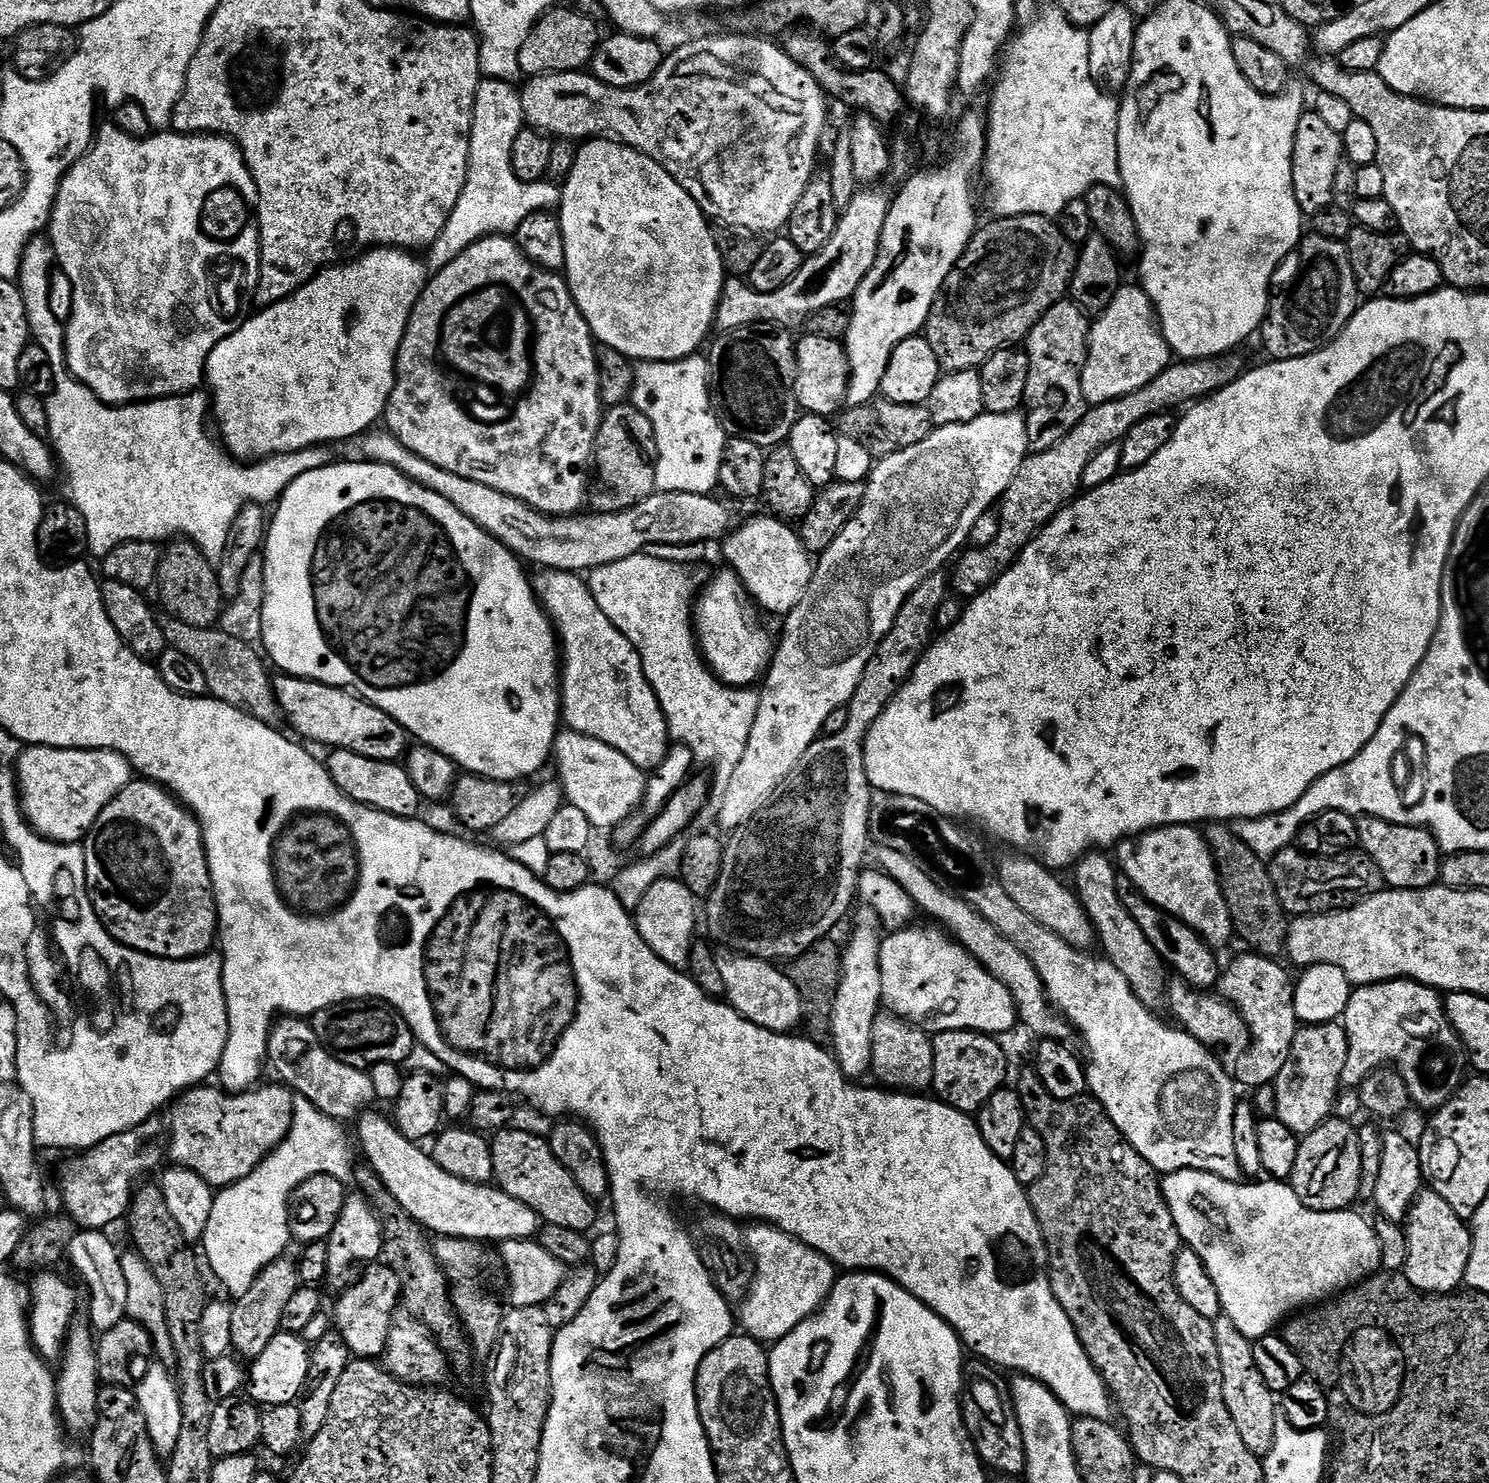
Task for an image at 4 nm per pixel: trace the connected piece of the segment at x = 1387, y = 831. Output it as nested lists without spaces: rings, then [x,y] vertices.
[[[1377,816],[1359,817],[1356,825],[1363,855],[1369,856],[1374,866],[1382,870],[1384,883],[1389,889],[1431,888],[1439,881],[1442,853],[1428,829],[1391,824]]]

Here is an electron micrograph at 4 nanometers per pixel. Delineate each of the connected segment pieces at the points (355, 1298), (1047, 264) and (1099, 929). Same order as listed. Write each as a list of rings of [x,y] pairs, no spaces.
[[[373,1262],[363,1269],[364,1277],[360,1281],[349,1283],[348,1287],[339,1293],[340,1296],[336,1300],[336,1328],[341,1340],[344,1341],[349,1353],[353,1357],[375,1361],[377,1358],[383,1357],[388,1339],[390,1338],[390,1330],[394,1323],[394,1317],[398,1312],[398,1301],[401,1299],[400,1280],[394,1270],[387,1266],[384,1262]]]
[[[1001,216],[992,218],[985,228],[977,227],[928,315],[926,335],[930,346],[934,346],[934,354],[938,354],[941,369],[945,373],[971,372],[998,350],[1027,341],[1030,330],[1046,310],[1069,295],[1077,255],[1077,245],[1062,234],[1055,219],[1047,216]]]
[[[1093,850],[1074,866],[1076,872],[1076,884],[1074,891],[1080,897],[1086,914],[1092,919],[1092,925],[1096,927],[1096,939],[1099,947],[1104,947],[1103,955],[1113,964],[1130,982],[1130,990],[1142,1006],[1153,1010],[1160,1010],[1166,1004],[1166,965],[1160,956],[1150,946],[1150,938],[1142,934],[1142,926],[1130,918],[1130,910],[1122,906],[1122,898],[1118,898],[1117,865],[1111,855],[1100,850]]]

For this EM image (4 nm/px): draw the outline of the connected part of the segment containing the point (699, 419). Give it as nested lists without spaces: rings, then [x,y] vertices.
[[[703,355],[684,360],[645,360],[635,365],[631,403],[652,424],[656,440],[656,487],[662,492],[715,493],[720,483],[724,448],[730,439],[712,407],[708,362]]]

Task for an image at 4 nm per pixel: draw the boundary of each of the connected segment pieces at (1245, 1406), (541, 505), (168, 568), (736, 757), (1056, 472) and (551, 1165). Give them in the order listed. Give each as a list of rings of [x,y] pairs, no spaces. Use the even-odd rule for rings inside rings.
[[[1221,1314],[1212,1325],[1214,1342],[1218,1342],[1219,1366],[1222,1370],[1223,1400],[1226,1402],[1230,1416],[1238,1427],[1242,1442],[1252,1454],[1261,1460],[1268,1456],[1273,1448],[1276,1436],[1276,1421],[1278,1419],[1278,1402],[1276,1394],[1269,1390],[1258,1371],[1254,1361],[1253,1341],[1247,1340],[1234,1326],[1230,1317]]]
[[[507,235],[488,236],[477,244],[471,244],[461,256],[450,262],[450,266],[439,269],[425,283],[424,291],[412,309],[408,329],[404,331],[400,355],[396,357],[396,385],[383,415],[383,419],[388,420],[387,431],[397,436],[402,446],[426,458],[426,462],[434,462],[434,466],[450,470],[450,474],[470,478],[470,482],[482,482],[482,486],[490,486],[490,490],[498,490],[510,498],[521,500],[523,504],[529,504],[531,508],[543,512],[545,516],[574,516],[583,513],[590,496],[589,481],[588,484],[584,481],[584,463],[587,460],[589,463],[593,459],[602,415],[595,370],[597,351],[588,323],[584,321],[584,315],[581,314],[572,291],[568,289],[567,279],[555,272],[545,272],[543,268],[537,268],[535,264],[529,262],[515,239]],[[499,316],[505,316],[508,320],[516,319],[513,324],[504,324],[500,328],[500,352],[496,349],[495,338],[488,333],[488,323],[498,319]]]
[[[176,538],[167,545],[160,558],[158,589],[160,600],[169,617],[186,622],[186,626],[213,627],[219,621],[222,611],[222,597],[219,590],[217,569],[204,557],[198,545],[187,538]]]
[[[642,551],[630,558],[593,568],[587,573],[586,583],[594,594],[594,602],[602,606],[602,614],[606,614],[606,618],[610,618],[610,622],[614,622],[618,630],[622,630],[624,637],[640,655],[644,676],[662,706],[669,737],[689,748],[699,763],[701,760],[704,764],[712,764],[712,772],[716,775],[715,787],[724,790],[727,789],[738,762],[742,762],[750,730],[754,730],[760,693],[751,687],[732,688],[723,684],[708,667],[694,631],[694,601],[698,596],[698,588],[696,592],[696,580],[692,577],[692,570],[689,565],[678,564],[675,560],[654,558],[647,551]]]
[[[1232,354],[1215,357],[1211,360],[1186,360],[1169,364],[1158,378],[1154,378],[1142,390],[1126,394],[1120,400],[1094,404],[1085,412],[1082,422],[1062,438],[1050,450],[1042,450],[1025,456],[1016,479],[1004,492],[998,504],[1000,508],[1000,536],[1011,536],[1022,545],[1032,538],[1060,512],[1066,503],[1071,503],[1081,489],[1082,470],[1090,466],[1095,456],[1101,455],[1108,447],[1119,445],[1124,435],[1142,418],[1157,416],[1160,412],[1176,410],[1183,400],[1199,402],[1211,396],[1217,388],[1232,383],[1238,375],[1237,357]]]
[[[512,1126],[501,1129],[490,1142],[494,1158],[493,1179],[497,1187],[526,1203],[545,1223],[587,1233],[596,1222],[597,1205],[583,1194],[569,1171],[554,1158],[545,1137],[514,1129]]]

